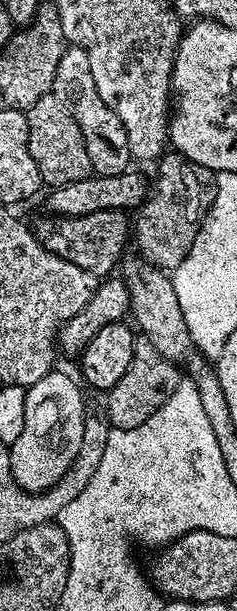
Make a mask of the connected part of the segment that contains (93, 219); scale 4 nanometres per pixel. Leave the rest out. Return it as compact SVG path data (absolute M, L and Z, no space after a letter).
M103 210L90 216L77 218L61 218L59 216L44 216L37 226L34 226L36 238L54 256L62 256L62 260L70 260L79 268L88 269L97 276L108 276L112 270L121 265L125 257L124 245L130 242L130 218L122 210Z

